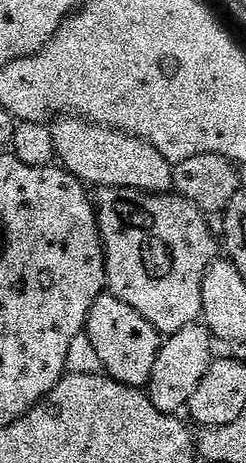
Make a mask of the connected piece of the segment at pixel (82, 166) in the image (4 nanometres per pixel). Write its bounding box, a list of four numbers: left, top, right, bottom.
[51,115,173,195]

